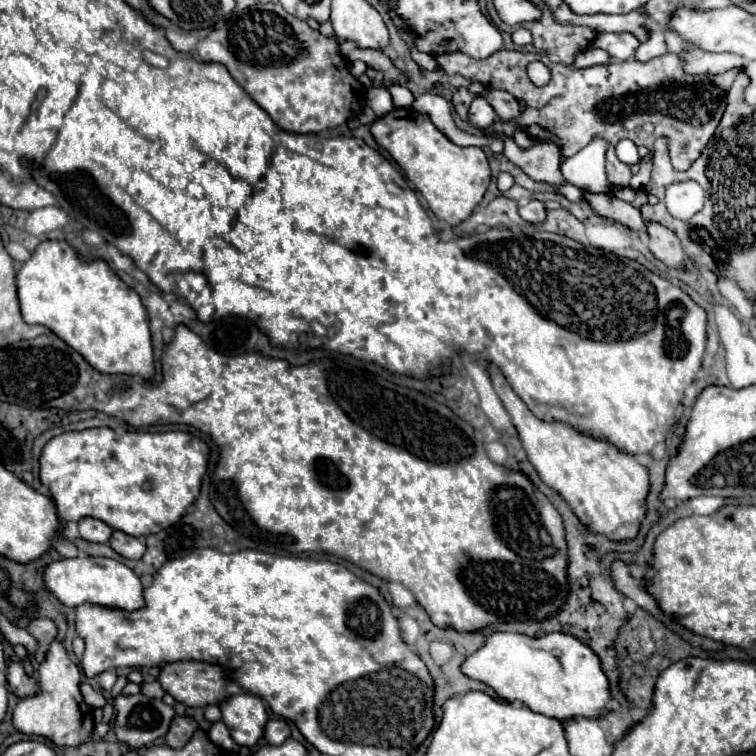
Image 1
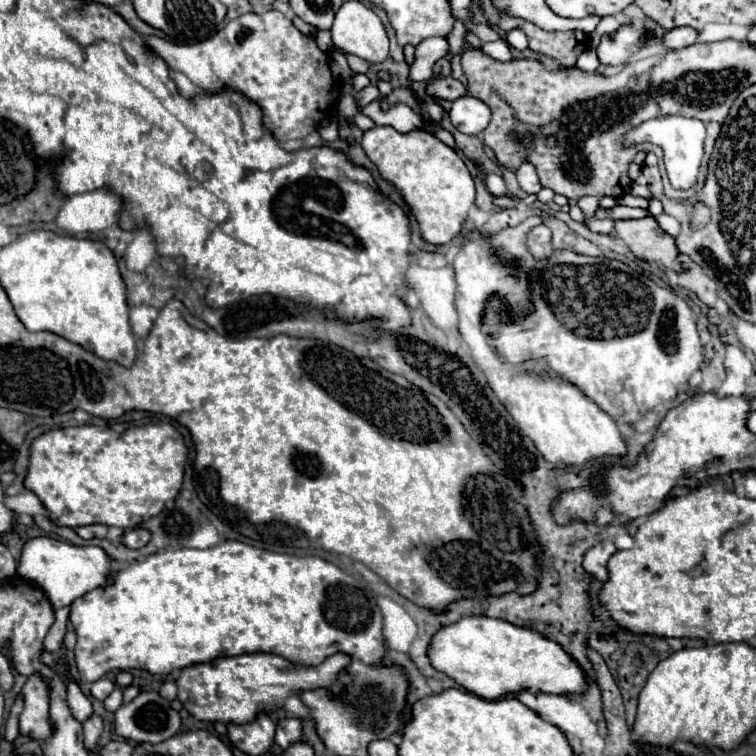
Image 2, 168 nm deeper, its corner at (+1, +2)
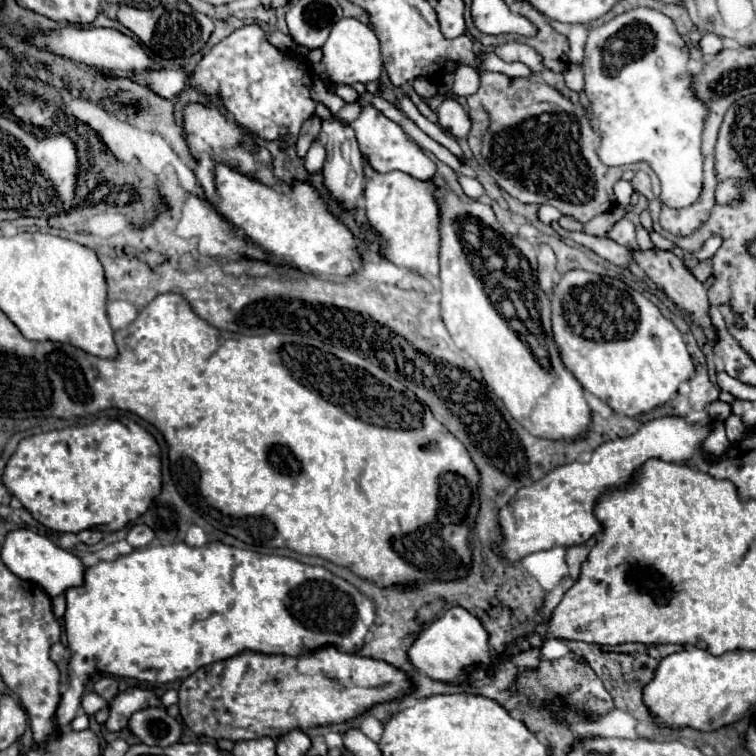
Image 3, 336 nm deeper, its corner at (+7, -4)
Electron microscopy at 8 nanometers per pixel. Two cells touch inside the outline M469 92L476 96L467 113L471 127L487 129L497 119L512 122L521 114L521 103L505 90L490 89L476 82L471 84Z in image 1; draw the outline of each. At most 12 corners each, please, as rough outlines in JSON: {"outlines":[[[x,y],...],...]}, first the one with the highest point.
{"outlines":[[[471,84],[469,92],[486,98],[503,122],[521,114],[521,103],[505,90]],[[483,96],[468,110],[469,125],[487,129],[498,115]]]}

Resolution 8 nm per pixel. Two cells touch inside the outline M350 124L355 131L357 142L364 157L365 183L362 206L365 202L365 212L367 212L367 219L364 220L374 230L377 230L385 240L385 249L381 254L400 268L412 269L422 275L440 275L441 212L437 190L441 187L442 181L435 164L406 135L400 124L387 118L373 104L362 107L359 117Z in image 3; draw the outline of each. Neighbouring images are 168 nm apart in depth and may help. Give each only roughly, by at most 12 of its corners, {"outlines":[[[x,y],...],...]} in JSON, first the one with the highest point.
{"outlines":[[[373,104],[350,122],[377,172],[440,174],[400,124]],[[363,160],[364,220],[400,268],[440,275],[434,178]]]}

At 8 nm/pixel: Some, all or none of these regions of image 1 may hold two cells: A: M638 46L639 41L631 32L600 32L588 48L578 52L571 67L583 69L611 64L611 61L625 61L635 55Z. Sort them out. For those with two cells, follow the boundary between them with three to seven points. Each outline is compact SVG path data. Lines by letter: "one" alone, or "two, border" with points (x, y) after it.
A: two, border (593, 42), (603, 49), (611, 60)

